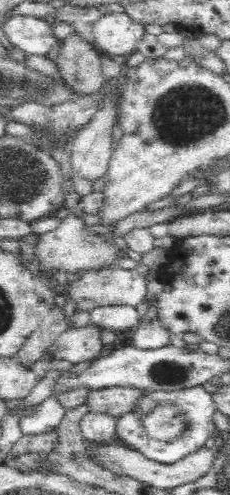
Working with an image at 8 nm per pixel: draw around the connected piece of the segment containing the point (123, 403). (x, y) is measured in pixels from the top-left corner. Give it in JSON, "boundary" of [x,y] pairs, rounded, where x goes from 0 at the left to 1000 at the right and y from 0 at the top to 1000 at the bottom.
{"boundary":[[[465,782],[457,786],[383,788],[365,816],[383,830],[465,834],[509,842],[570,826],[578,810],[604,802],[604,788],[583,782]]]}

